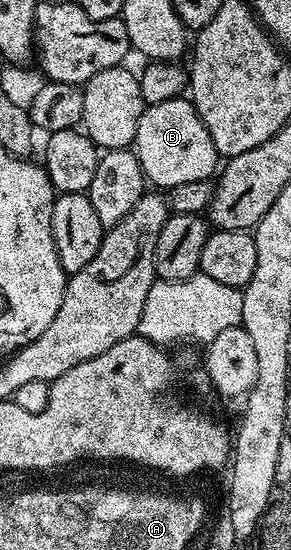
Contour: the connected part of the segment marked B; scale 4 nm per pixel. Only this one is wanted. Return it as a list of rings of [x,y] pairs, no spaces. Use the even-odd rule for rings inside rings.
[[[186,96],[144,108],[133,142],[133,152],[141,163],[143,176],[152,186],[160,185],[155,187],[163,191],[178,184],[210,182],[216,176],[221,161],[205,123]]]

